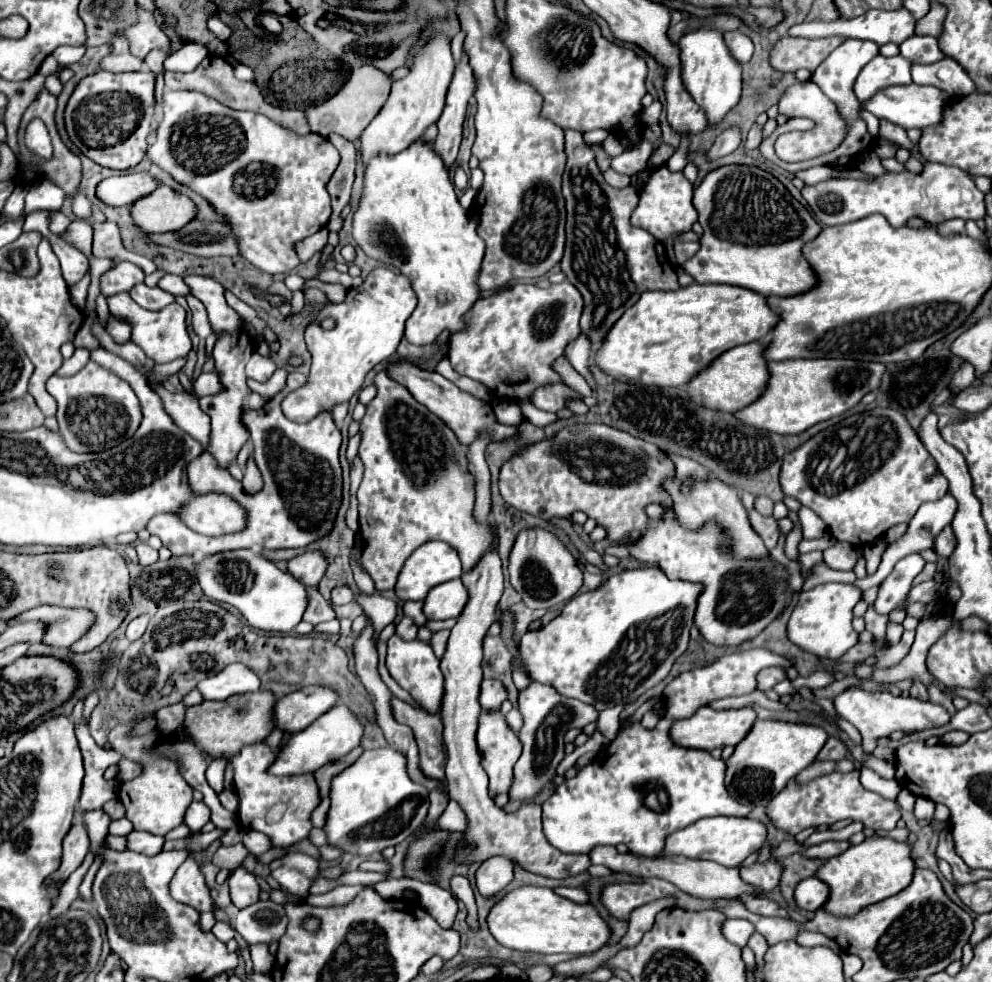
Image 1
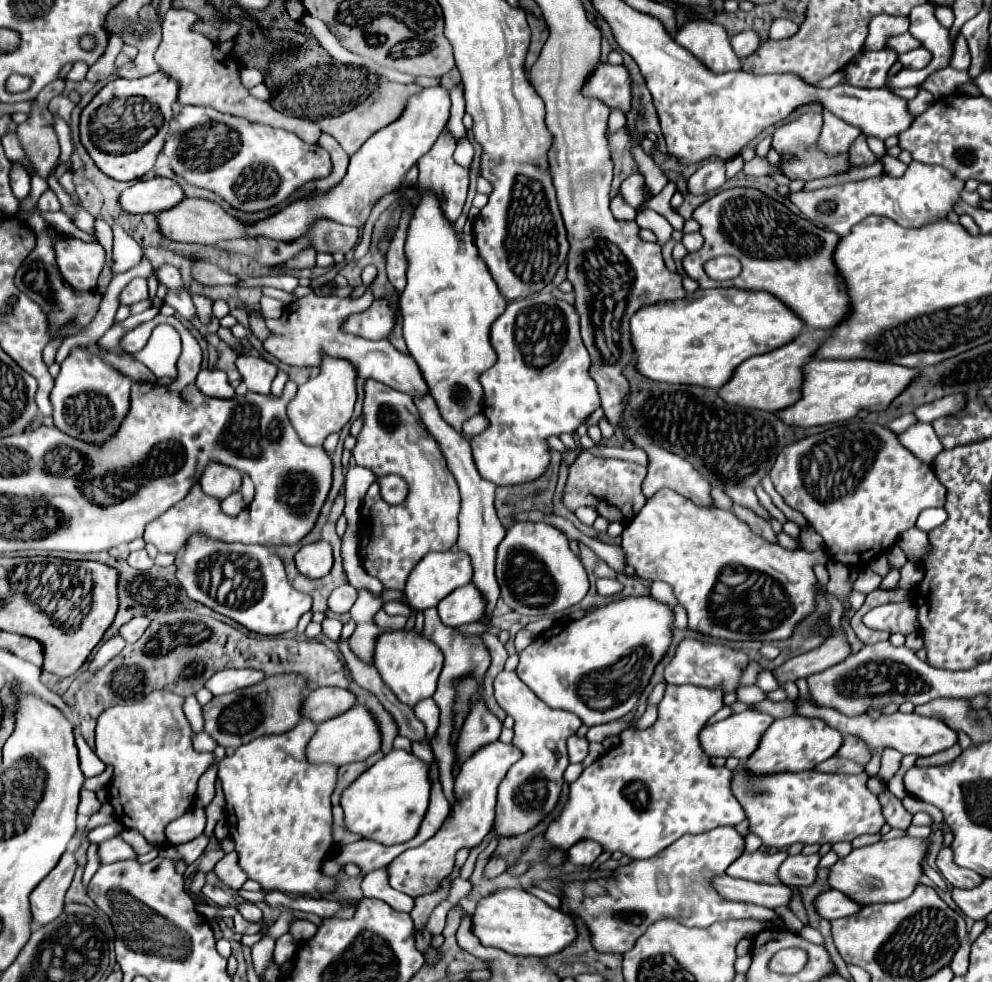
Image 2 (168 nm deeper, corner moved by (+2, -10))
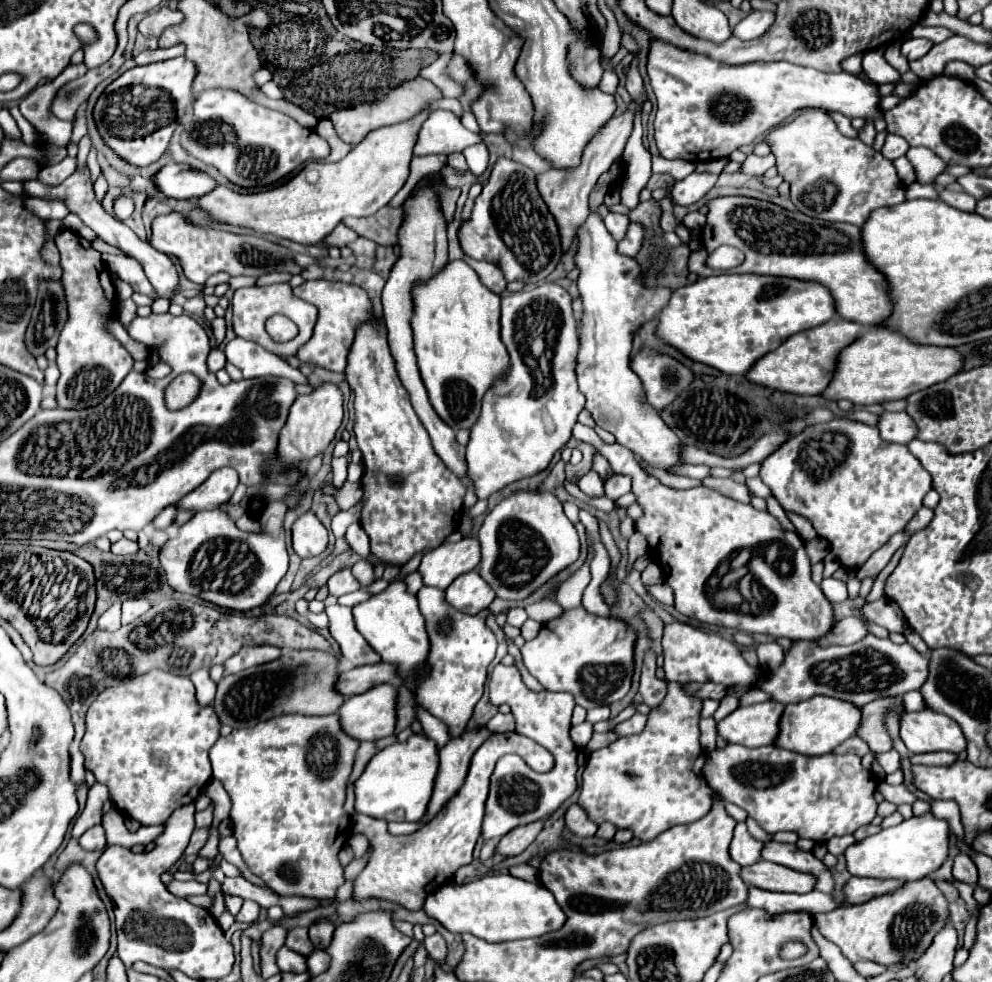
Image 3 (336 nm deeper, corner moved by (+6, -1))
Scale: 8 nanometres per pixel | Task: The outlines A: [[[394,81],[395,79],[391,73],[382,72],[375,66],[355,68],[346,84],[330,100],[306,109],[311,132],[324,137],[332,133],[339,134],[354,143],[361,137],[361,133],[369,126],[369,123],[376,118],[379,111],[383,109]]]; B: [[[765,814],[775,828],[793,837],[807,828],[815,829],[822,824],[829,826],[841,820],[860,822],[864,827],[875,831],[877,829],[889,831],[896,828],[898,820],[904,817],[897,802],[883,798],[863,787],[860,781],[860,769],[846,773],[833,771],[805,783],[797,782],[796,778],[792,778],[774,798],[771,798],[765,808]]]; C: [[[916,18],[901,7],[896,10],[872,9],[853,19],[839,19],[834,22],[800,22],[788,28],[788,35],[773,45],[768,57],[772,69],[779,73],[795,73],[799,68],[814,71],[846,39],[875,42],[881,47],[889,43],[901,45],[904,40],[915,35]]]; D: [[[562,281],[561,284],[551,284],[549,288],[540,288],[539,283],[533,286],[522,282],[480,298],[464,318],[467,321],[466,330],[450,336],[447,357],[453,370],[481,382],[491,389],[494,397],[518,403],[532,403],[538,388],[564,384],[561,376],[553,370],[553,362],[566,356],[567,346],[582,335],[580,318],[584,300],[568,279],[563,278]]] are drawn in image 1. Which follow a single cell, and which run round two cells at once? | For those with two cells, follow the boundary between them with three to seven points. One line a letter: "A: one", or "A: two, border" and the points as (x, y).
A: one
B: one
C: two, border (788, 35), (814, 38), (840, 34), (846, 38)
D: one

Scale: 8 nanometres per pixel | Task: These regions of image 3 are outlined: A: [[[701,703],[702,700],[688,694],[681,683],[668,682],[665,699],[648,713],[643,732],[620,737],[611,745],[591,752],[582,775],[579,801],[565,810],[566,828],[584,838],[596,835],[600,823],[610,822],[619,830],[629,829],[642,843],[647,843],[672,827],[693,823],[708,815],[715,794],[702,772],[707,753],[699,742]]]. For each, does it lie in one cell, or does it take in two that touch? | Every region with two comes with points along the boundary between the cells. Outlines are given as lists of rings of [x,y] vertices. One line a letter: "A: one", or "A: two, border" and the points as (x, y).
A: two, border (577, 803), (586, 813), (598, 824)

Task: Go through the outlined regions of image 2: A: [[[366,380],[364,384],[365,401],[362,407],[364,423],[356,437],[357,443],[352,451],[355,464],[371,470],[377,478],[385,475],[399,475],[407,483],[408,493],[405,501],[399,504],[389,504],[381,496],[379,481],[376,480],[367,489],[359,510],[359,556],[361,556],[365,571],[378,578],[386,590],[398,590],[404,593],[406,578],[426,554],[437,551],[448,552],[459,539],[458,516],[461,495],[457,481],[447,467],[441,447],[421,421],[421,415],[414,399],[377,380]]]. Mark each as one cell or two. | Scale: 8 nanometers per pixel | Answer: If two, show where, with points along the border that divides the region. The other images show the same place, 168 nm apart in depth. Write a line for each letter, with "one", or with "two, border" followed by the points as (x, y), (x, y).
A: one

